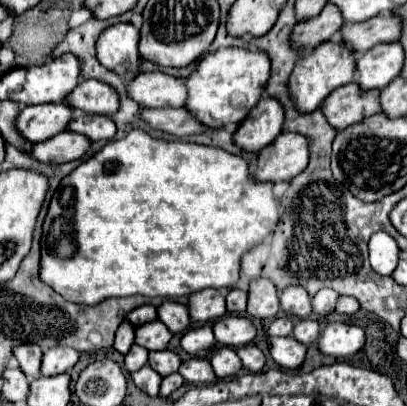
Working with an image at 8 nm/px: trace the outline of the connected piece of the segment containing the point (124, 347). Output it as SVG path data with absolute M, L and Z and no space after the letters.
M122 321L118 331L116 331L116 341L114 341L114 349L120 351L122 355L126 355L130 351L134 343L134 325L130 321Z

